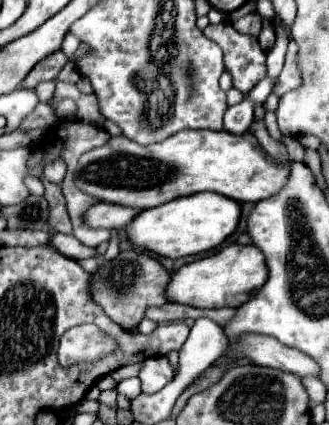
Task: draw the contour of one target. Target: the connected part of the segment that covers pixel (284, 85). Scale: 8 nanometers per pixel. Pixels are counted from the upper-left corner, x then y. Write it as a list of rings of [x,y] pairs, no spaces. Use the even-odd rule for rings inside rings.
[[[290,39],[284,69],[282,69],[282,73],[278,75],[278,79],[276,79],[276,95],[278,95],[278,97],[282,97],[284,93],[288,93],[288,91],[292,91],[292,89],[296,89],[296,87],[300,85],[300,71],[298,71],[298,67],[296,67],[296,51],[298,51],[298,47],[296,47],[296,43]]]

